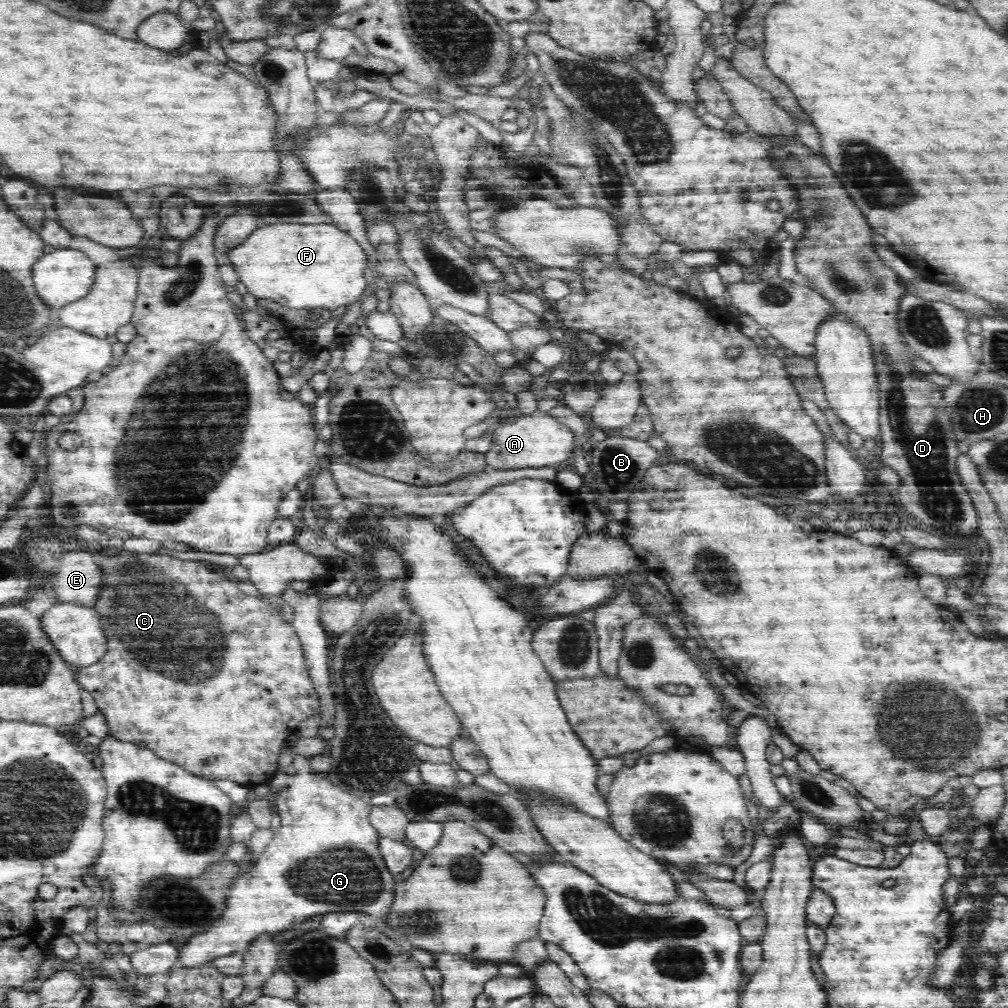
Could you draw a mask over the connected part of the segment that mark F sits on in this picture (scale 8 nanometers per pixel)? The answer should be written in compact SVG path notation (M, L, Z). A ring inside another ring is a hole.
M274 224L274 226L266 226L266 228L256 228L254 232L250 233L244 241L240 242L238 246L234 246L228 250L228 262L232 264L236 274L240 277L240 282L245 284L247 292L252 293L256 299L270 299L279 302L282 306L293 308L293 309L314 309L314 308L325 308L326 310L336 310L340 306L349 306L358 302L360 296L364 294L364 289L368 282L364 277L364 272L368 268L368 253L364 251L357 241L355 241L347 232L338 230L333 224Z

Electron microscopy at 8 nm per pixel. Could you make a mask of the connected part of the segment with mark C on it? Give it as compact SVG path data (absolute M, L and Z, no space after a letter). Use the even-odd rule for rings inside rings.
M122 552L122 554L104 558L98 568L101 572L101 585L97 593L100 594L100 598L95 598L93 602L96 604L91 604L91 610L98 614L98 618L102 618L99 620L99 624L104 624L102 632L105 636L106 653L95 664L75 669L76 680L80 683L81 689L88 691L92 697L96 698L99 714L102 714L106 720L111 737L134 744L145 743L144 749L151 750L156 756L173 762L186 772L191 772L196 776L212 780L229 779L238 784L247 785L249 788L269 784L272 776L279 770L280 752L286 746L286 740L289 740L290 734L296 734L300 724L322 708L321 699L309 676L310 672L305 662L306 657L304 657L301 642L291 623L284 621L280 616L279 607L270 607L268 603L264 602L264 599L243 593L238 587L238 582L234 582L234 577L228 574L224 576L214 574L212 570L208 570L206 566L200 564L200 561L196 562L196 560ZM158 596L164 600L164 604L156 602ZM172 678L180 680L180 682L174 682ZM207 758L215 758L215 761L209 765L205 764L204 761Z

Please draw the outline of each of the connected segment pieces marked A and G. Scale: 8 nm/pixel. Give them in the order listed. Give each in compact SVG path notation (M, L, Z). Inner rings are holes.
M536 410L530 414L522 414L508 422L493 428L493 443L486 455L486 463L490 470L516 470L534 466L560 466L562 462L572 466L574 450L574 432L558 421L548 412Z
M298 772L286 790L276 796L276 813L280 816L280 826L273 834L255 867L238 876L229 887L224 914L196 938L188 942L180 952L180 962L186 968L204 966L213 959L247 950L258 938L265 934L274 936L278 932L290 930L295 924L302 924L316 914L330 912L330 908L354 908L354 912L370 914L372 918L383 918L391 901L394 900L395 876L388 870L378 847L379 834L370 824L370 811L375 808L367 797L362 798L342 790L327 776L314 772Z

